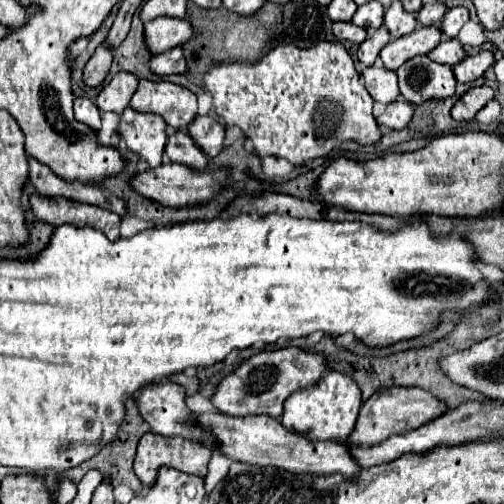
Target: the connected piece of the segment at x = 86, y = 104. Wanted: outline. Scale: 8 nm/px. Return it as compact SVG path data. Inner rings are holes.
M77 97L75 99L75 105L73 105L73 111L75 111L75 119L83 125L91 125L93 131L99 131L101 129L101 115L99 115L99 109L97 105L87 99L87 97Z

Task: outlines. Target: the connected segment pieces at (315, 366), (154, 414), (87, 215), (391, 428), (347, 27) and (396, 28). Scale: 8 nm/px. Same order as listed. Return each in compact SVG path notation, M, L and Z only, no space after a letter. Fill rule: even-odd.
M285 347L277 351L261 351L245 359L233 373L221 379L215 393L211 395L211 403L225 415L231 417L245 417L245 415L269 415L281 417L285 399L305 387L315 385L325 371L325 361L321 355Z
M161 381L161 383L153 383L143 387L137 395L137 409L141 413L141 417L149 423L151 431L157 435L165 435L165 437L173 437L173 435L183 435L183 437L191 437L195 441L201 441L207 447L213 447L213 439L209 435L209 431L203 431L201 425L193 423L191 419L191 411L185 405L185 391L181 385L171 383L171 381Z
M33 193L29 197L29 203L33 215L43 223L49 223L53 227L63 223L77 225L77 227L93 227L93 229L101 229L105 237L109 237L109 241L119 239L121 217L117 217L107 209L71 201L65 197L45 197L39 193Z
M395 387L395 389L379 389L369 401L363 403L359 411L359 419L355 431L351 433L349 441L359 445L375 445L383 439L391 437L393 433L407 433L417 429L419 425L437 419L445 413L445 403L437 401L429 391L419 387Z
M333 23L333 35L337 41L351 41L351 43L363 43L365 41L365 29L353 25L353 23Z
M395 1L389 5L385 11L385 27L391 33L391 39L409 35L411 31L417 29L417 19L413 13L407 13L401 5L401 1Z

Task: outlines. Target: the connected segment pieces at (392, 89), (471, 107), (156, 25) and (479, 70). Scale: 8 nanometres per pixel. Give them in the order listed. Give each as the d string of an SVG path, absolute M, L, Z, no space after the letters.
M373 65L363 71L363 79L365 79L365 89L375 101L383 105L397 101L399 85L397 85L397 75L393 71L383 69L383 65Z
M481 85L481 87L473 87L469 89L451 109L451 117L455 121L469 121L473 119L491 99L495 97L495 91L487 85Z
M161 17L157 21L149 21L143 29L145 29L145 45L149 45L149 51L153 55L183 45L193 35L189 21L173 17Z
M481 51L481 53L477 53L473 57L465 57L461 63L457 63L453 67L453 73L455 73L457 83L471 83L471 81L479 79L491 65L493 65L493 53Z

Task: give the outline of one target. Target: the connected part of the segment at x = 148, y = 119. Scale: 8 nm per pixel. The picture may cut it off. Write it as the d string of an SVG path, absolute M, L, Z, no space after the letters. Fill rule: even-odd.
M125 107L121 113L121 123L117 133L125 139L127 147L149 163L149 167L159 167L163 157L163 147L167 141L165 121L159 115L143 115Z

